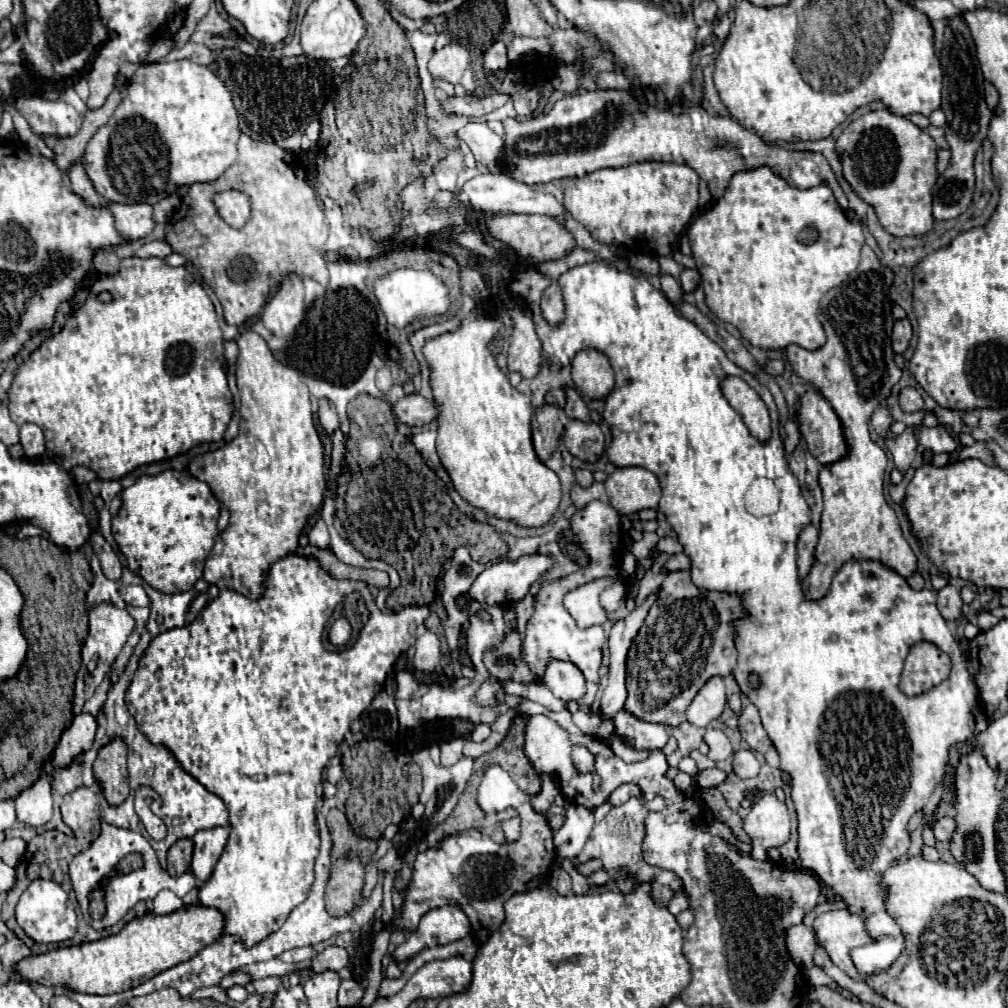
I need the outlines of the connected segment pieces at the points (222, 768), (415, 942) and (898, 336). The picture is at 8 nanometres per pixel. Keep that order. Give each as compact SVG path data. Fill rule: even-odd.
M288 555L280 561L276 561L276 565L272 565L272 569L268 573L268 589L262 599L248 601L248 597L244 597L236 591L222 589L220 595L216 599L212 599L188 627L186 625L174 627L174 629L168 629L168 631L156 635L152 639L152 643L148 645L148 649L144 651L144 655L140 657L134 679L126 691L126 707L128 707L128 713L136 719L138 731L150 743L164 745L176 757L176 761L184 767L186 773L190 773L210 793L218 795L224 801L224 805L230 813L230 827L232 827L230 841L226 843L226 849L224 849L220 861L216 863L210 879L198 891L198 899L202 905L214 907L224 915L224 935L236 935L242 945L258 945L268 935L276 933L276 929L280 929L284 925L284 921L288 919L288 913L308 897L308 891L314 881L314 859L320 849L320 837L318 837L318 827L316 827L316 803L318 803L316 787L322 783L322 771L328 765L328 761L334 757L338 745L344 741L344 735L350 729L350 723L360 717L360 713L370 705L372 697L382 689L386 673L392 669L394 661L400 657L402 651L408 651L410 647L414 647L414 643L416 643L414 631L418 625L424 623L428 613L430 613L428 607L408 607L400 613L384 615L376 607L376 603L370 595L370 589L364 581L334 579L328 571L322 569L318 559L308 559L302 555ZM352 591L362 593L366 607L370 611L368 623L365 624L352 647L346 648L340 653L330 653L322 645L324 627L332 615L332 609L342 601L344 595L348 595Z
M448 905L432 909L420 919L418 929L412 931L400 947L396 947L392 959L398 963L408 961L426 947L448 945L452 941L464 939L468 933L470 933L470 921L460 907Z
M900 319L894 325L894 333L892 333L892 349L894 353L904 353L908 349L908 343L912 339L912 325L908 319Z

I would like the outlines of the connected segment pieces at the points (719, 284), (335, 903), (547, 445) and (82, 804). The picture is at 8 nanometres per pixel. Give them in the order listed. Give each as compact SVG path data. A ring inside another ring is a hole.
M770 169L736 173L726 193L712 209L704 211L690 223L686 235L696 267L702 275L702 287L710 311L718 319L738 327L742 337L752 346L765 350L786 349L790 343L796 343L808 351L816 351L824 345L826 333L818 321L820 299L856 269L864 245L862 225L850 221L846 213L838 209L830 187L822 183L802 191L790 187L784 179L774 177ZM804 231L816 231L818 237L812 243L804 243Z
M330 809L328 813L328 829L330 829L330 837L332 837L332 851L330 851L330 861L332 861L332 867L330 867L330 879L328 879L328 885L326 885L326 909L332 917L342 917L346 913L350 913L356 903L360 901L360 891L362 891L362 885L364 885L364 871L366 871L366 865L370 863L372 855L376 853L376 841L372 839L362 839L358 837L346 815L338 809Z
M544 405L536 409L532 419L532 441L534 451L540 461L548 461L548 457L556 451L558 439L564 431L564 411L558 405Z
M80 787L74 793L64 795L60 811L62 811L64 823L74 831L74 837L80 843L80 847L90 845L100 831L97 795L88 787Z

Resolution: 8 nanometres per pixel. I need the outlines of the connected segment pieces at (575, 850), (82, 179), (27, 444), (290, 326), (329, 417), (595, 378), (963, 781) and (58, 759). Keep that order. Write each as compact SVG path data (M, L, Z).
M568 805L566 823L562 829L554 833L556 855L560 859L574 859L582 851L592 825L594 825L594 815L590 809L584 809L580 805Z
M76 163L76 165L68 171L68 179L70 179L70 189L72 189L86 205L90 205L90 207L102 207L102 205L106 203L106 199L100 197L100 195L94 191L88 175L84 173L82 163Z
M26 423L20 427L20 445L24 447L24 453L28 459L38 459L44 455L44 435L42 429L34 423Z
M296 273L280 281L278 293L266 303L260 319L276 337L290 337L304 319L304 283Z
M320 399L318 419L320 419L320 425L326 429L326 433L332 433L338 427L338 413L328 399Z
M582 349L572 359L572 379L582 395L604 399L614 387L614 369L598 349Z
M972 751L970 755L960 759L960 765L956 769L956 823L958 829L950 841L952 855L956 861L978 879L978 883L994 893L1006 893L1006 877L1000 869L998 857L996 857L996 837L994 837L994 825L998 817L998 809L1002 799L1006 797L1006 777L1000 771L994 771L988 767L984 755L980 751Z
M78 713L72 725L62 733L62 739L54 751L52 767L64 769L72 763L72 759L84 751L88 751L94 743L96 733L96 719L86 713Z

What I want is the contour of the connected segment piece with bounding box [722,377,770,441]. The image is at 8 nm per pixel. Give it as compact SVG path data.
M726 377L722 381L722 393L728 403L742 415L748 431L758 441L766 441L770 437L770 417L762 397L746 381L736 377Z

